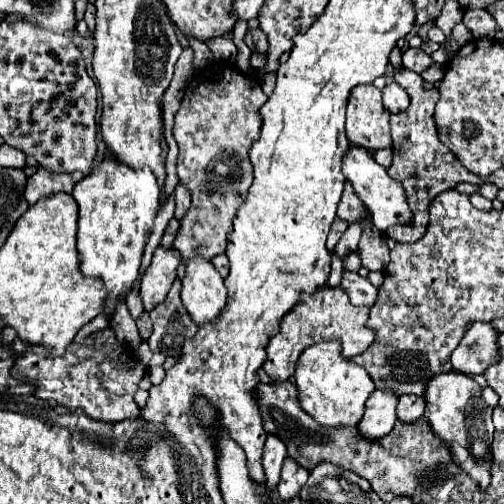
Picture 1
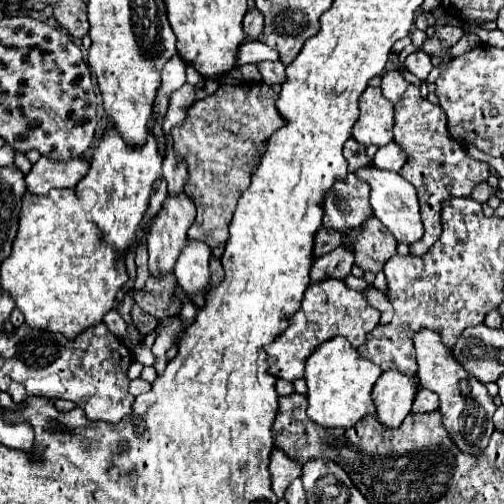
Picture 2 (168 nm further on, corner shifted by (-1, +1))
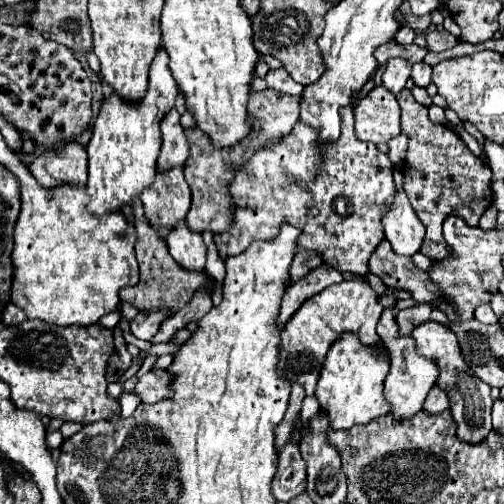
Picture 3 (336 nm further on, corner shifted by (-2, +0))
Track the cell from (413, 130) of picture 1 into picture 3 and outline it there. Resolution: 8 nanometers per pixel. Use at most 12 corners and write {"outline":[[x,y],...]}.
{"outline":[[396,94],[408,134],[404,192],[426,226],[422,254],[448,258],[444,218],[478,226],[490,168],[460,136]]}

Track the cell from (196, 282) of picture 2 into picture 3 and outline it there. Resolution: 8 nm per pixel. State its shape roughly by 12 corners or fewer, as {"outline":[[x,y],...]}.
{"outline":[[178,222],[166,244],[172,258],[202,272],[206,244],[186,222]]}

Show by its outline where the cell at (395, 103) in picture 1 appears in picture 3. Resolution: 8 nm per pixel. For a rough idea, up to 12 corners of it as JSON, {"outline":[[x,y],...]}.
{"outline":[[404,58],[386,62],[382,82],[398,94],[408,78],[412,64]]}

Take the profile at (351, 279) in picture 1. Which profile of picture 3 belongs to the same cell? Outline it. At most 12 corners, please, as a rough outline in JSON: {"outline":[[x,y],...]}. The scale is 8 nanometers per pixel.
{"outline":[[390,308],[378,336],[392,360],[384,396],[394,418],[422,410],[436,360],[400,336]]}

